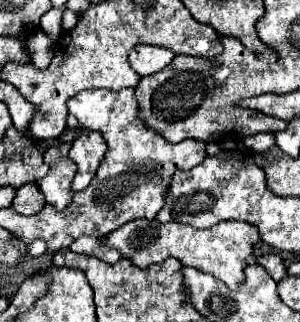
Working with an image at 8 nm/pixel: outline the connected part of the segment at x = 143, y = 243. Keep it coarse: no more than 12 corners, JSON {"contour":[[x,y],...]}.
{"contour":[[135,219],[99,239],[141,269],[173,257],[223,281],[245,281],[259,235]]}

